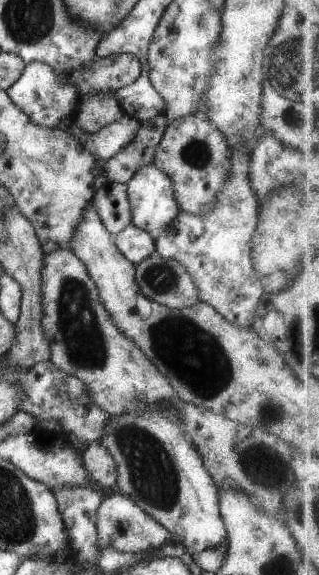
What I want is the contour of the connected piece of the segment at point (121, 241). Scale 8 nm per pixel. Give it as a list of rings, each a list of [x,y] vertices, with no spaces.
[[[129,224],[112,237],[115,249],[135,266],[154,252],[154,235],[137,226]]]

